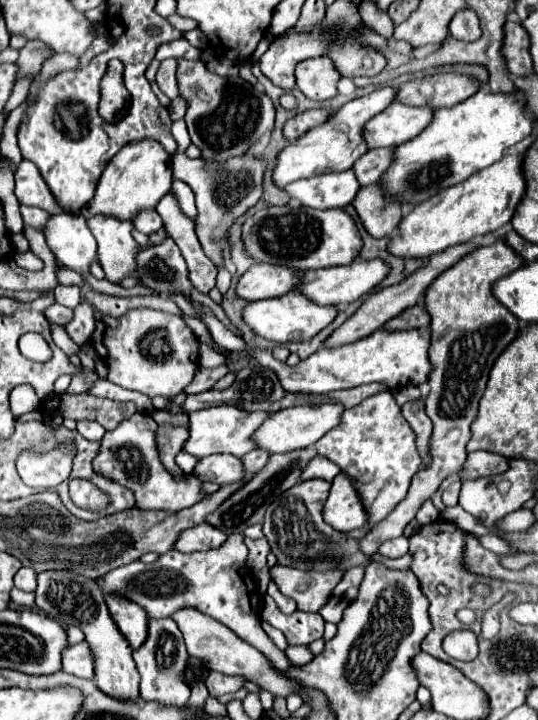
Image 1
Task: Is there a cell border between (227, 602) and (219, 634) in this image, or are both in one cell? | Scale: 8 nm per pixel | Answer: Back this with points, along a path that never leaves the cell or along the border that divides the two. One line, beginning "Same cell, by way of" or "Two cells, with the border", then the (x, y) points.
Two cells, with the border (198, 609), (198, 611), (214, 618), (215, 621), (219, 621), (226, 625), (226, 627), (229, 627), (246, 643)

